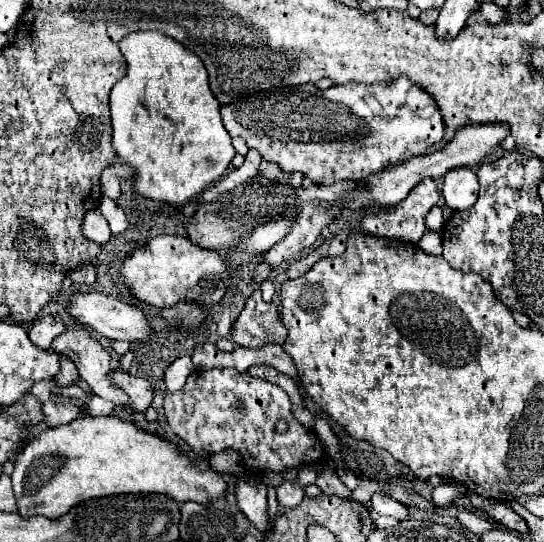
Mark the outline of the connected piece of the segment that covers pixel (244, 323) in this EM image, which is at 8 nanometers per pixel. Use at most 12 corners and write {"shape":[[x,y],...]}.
{"shape":[[260,290],[232,328],[236,344],[260,348],[284,344],[286,328],[278,304]]}

